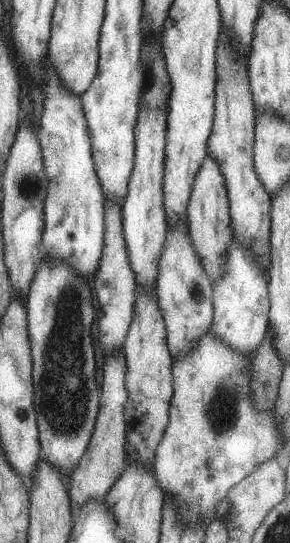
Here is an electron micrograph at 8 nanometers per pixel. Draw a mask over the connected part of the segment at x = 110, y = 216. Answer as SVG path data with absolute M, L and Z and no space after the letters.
M113 199L103 200L103 251L99 259L99 269L95 271L93 285L95 297L99 304L101 315L97 319L97 340L104 356L113 351L123 351L123 340L127 335L131 318L133 317L133 299L135 299L134 277L127 261L127 249L122 234L121 206Z

